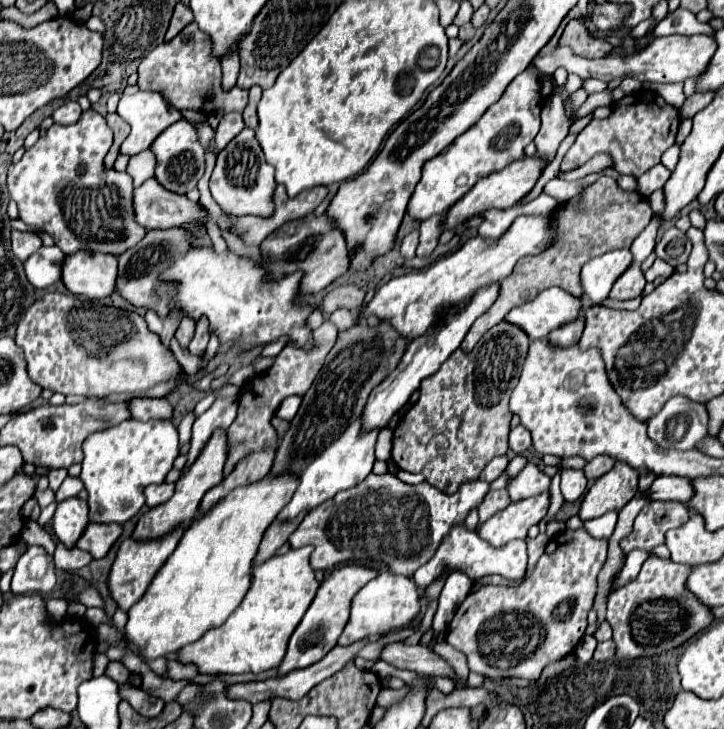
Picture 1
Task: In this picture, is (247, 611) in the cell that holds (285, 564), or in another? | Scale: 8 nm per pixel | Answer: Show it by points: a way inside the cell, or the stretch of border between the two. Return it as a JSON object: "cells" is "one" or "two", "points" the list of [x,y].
{"cells":"one","points":[[285,580],[248,611]]}

